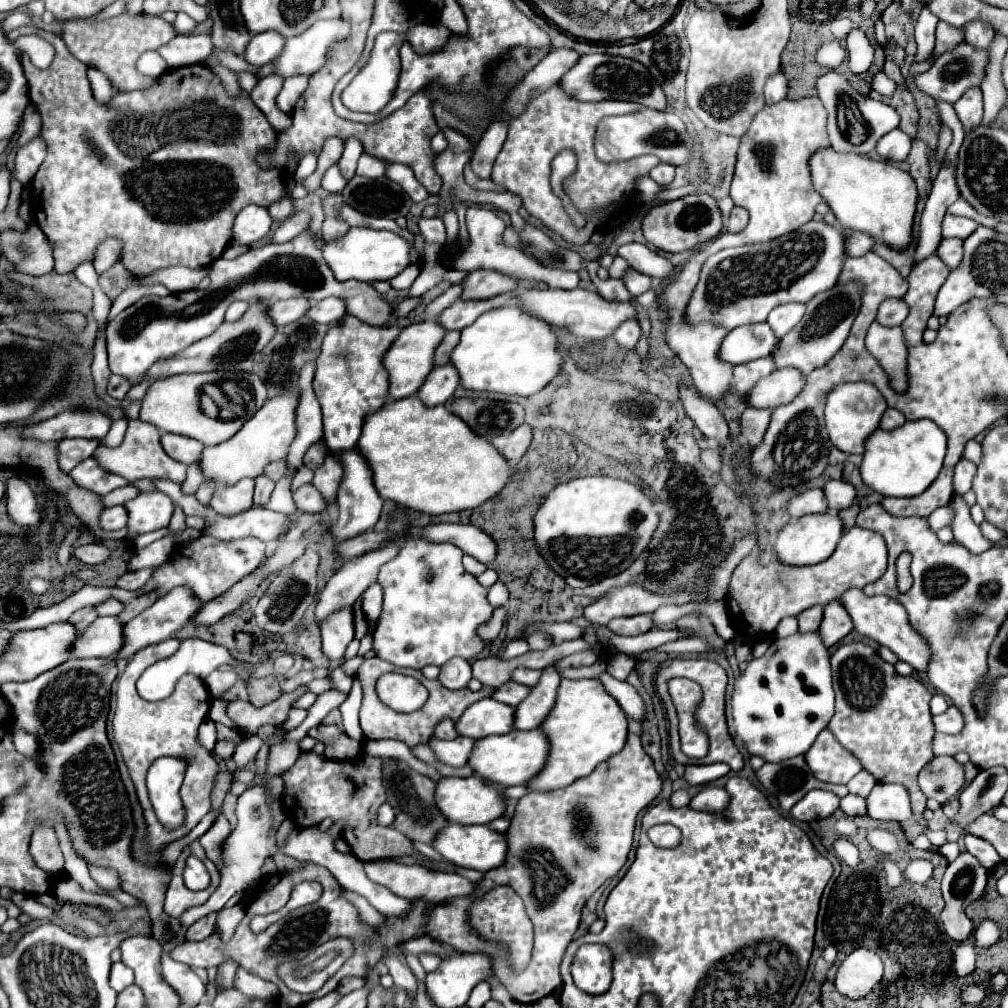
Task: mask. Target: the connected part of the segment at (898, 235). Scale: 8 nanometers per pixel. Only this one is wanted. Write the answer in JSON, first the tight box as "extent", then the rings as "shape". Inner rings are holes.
{"extent":[809,148,917,252],"shape":[[[833,148],[817,152],[809,164],[817,192],[821,192],[843,228],[865,232],[897,252],[909,248],[913,236],[917,188],[907,172],[867,156],[839,154],[833,152]]]}

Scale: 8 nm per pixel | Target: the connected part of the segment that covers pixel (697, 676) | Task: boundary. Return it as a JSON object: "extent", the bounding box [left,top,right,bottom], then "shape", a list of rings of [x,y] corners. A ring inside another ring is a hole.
{"extent":[655,658,743,770],"shape":[[[671,658],[671,660],[665,660],[661,670],[657,672],[657,678],[655,678],[655,688],[663,700],[663,706],[665,706],[665,712],[667,712],[667,718],[669,718],[669,738],[671,738],[671,754],[675,758],[675,762],[679,764],[713,764],[713,762],[725,762],[731,766],[731,770],[741,770],[743,768],[743,756],[739,754],[739,750],[735,748],[731,736],[729,736],[729,730],[727,730],[727,720],[725,720],[725,690],[727,690],[727,672],[723,670],[723,666],[719,666],[717,662],[711,662],[711,660],[687,660],[687,658]],[[675,676],[683,676],[683,678],[689,678],[697,684],[701,684],[701,692],[703,692],[703,698],[695,710],[695,722],[697,726],[707,734],[709,738],[709,754],[701,760],[693,760],[693,758],[685,758],[679,750],[679,734],[677,734],[677,714],[675,714],[675,708],[671,704],[671,698],[667,696],[667,682],[669,678],[675,678]]]}

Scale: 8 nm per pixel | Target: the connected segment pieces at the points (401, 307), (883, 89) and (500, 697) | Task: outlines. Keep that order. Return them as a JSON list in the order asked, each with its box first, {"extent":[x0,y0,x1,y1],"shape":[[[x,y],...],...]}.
[{"extent":[393,298,421,318],"shape":[[[407,298],[407,300],[403,300],[401,304],[395,306],[395,310],[393,310],[395,316],[399,316],[399,318],[401,318],[401,316],[407,316],[413,308],[417,308],[417,302],[421,302],[421,300],[419,300],[419,298]]]},{"extent":[871,72,895,96],"shape":[[[877,72],[875,74],[875,78],[873,78],[873,84],[871,84],[871,88],[877,92],[877,94],[881,94],[881,96],[891,96],[893,92],[895,92],[895,84],[883,74],[883,72]]]},{"extent":[491,680,529,708],"shape":[[[509,680],[509,682],[505,682],[503,686],[495,688],[495,692],[493,692],[491,698],[497,700],[497,702],[503,702],[503,704],[507,704],[507,706],[517,708],[527,694],[529,694],[529,688],[527,688],[527,686],[521,686],[521,684],[517,684],[517,682],[511,682],[511,680]]]}]

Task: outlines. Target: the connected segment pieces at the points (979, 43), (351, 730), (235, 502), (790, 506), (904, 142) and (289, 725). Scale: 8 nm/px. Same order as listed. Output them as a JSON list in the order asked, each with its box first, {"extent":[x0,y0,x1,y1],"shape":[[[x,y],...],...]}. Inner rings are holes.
[{"extent":[963,20,995,48],"shape":[[[969,20],[963,26],[963,30],[965,30],[965,40],[969,44],[975,44],[977,48],[989,48],[995,36],[995,30],[987,20]]]},{"extent":[339,678,363,742],"shape":[[[357,678],[353,680],[353,688],[347,696],[347,700],[339,706],[343,714],[343,730],[347,736],[355,738],[357,742],[363,742],[363,732],[359,726],[359,706],[361,706],[361,684],[357,684]]]},{"extent":[211,480,253,516],"shape":[[[241,480],[233,488],[217,488],[211,500],[211,508],[223,516],[235,516],[253,506],[253,480]]]},{"extent":[787,488,827,518],"shape":[[[809,488],[787,502],[787,512],[793,518],[801,518],[805,514],[819,514],[825,510],[827,510],[827,504],[823,498],[823,490],[819,488]]]},{"extent":[877,128,911,162],"shape":[[[899,128],[885,134],[877,144],[877,154],[885,160],[891,160],[891,162],[905,160],[909,150],[911,150],[911,138],[905,132],[901,132]]]},{"extent":[281,708,307,730],"shape":[[[293,708],[293,710],[289,710],[289,716],[287,716],[287,720],[281,724],[285,730],[293,730],[293,728],[297,728],[303,720],[305,720],[305,716],[307,716],[307,710],[299,710],[299,708]]]}]

